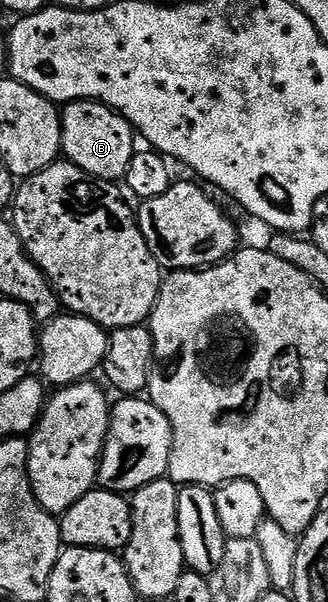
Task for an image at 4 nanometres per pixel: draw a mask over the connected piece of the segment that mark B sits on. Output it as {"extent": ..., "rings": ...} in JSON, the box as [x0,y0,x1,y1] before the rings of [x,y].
{"extent":[60,101,135,182],"rings":[[[71,101],[60,114],[61,148],[67,160],[100,181],[120,182],[135,152],[135,130],[128,119],[99,101]]]}

